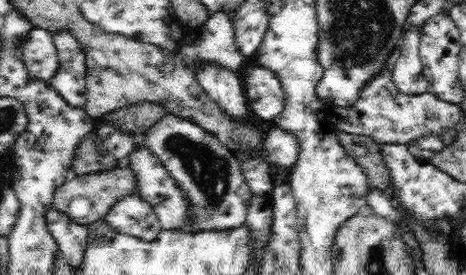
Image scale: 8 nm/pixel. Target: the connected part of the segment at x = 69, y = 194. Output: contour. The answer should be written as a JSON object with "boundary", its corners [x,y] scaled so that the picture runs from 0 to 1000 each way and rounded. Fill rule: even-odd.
{"boundary":[[[260,596],[253,611],[238,622],[163,640],[161,647],[139,658],[131,680],[118,687],[114,756],[129,775],[146,778],[152,731],[174,716],[189,724],[195,735],[195,767],[191,767],[191,782],[187,782],[187,789],[174,789],[172,796],[150,789],[161,811],[189,822],[191,815],[204,811],[208,800],[225,796],[230,775],[234,775],[247,738],[253,738],[264,716],[288,709],[294,698],[290,629],[266,604],[266,596]]]}

